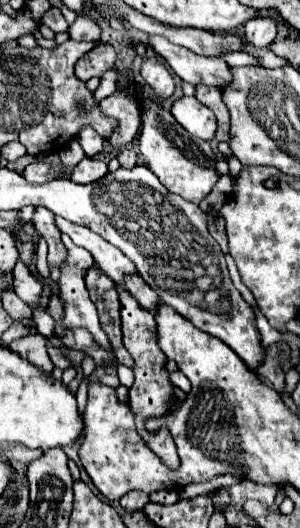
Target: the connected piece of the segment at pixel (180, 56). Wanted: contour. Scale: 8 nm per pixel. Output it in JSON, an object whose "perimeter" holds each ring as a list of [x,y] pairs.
{"perimeter":[[[149,35],[149,45],[183,81],[189,81],[191,85],[207,83],[221,87],[231,81],[229,65],[221,57],[201,57],[163,39],[161,35]]]}

